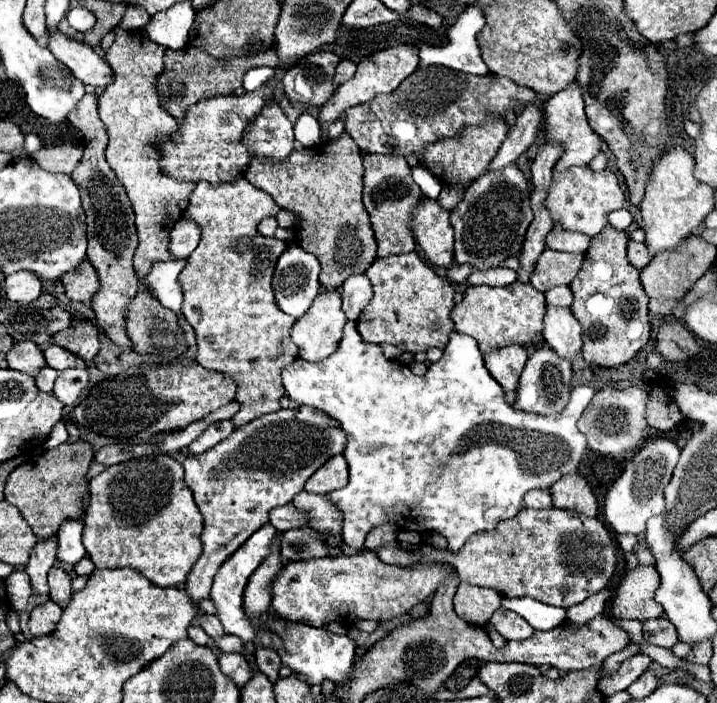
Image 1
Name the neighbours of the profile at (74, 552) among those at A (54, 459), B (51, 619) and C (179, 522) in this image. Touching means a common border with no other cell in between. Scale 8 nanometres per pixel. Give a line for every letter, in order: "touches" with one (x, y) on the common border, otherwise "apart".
A: touches (66, 520)
B: apart
C: touches (82, 538)

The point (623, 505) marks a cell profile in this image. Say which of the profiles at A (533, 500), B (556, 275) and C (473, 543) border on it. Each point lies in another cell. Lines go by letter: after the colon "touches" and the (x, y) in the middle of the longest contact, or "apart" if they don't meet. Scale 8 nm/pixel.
A: apart
B: apart
C: touches (606, 525)

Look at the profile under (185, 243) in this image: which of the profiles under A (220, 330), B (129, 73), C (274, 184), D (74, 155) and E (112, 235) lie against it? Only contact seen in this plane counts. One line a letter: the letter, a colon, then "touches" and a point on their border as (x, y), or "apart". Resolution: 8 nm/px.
A: touches (200, 234)
B: touches (169, 239)
C: apart
D: apart
E: apart

